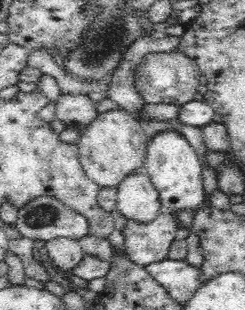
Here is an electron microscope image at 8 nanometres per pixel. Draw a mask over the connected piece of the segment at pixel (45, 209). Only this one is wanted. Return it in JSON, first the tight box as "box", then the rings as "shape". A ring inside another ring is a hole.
{"box":[16,195,89,244],"shape":[[[46,195],[18,210],[16,225],[24,237],[39,244],[57,237],[79,240],[89,232],[89,221],[81,213]]]}

